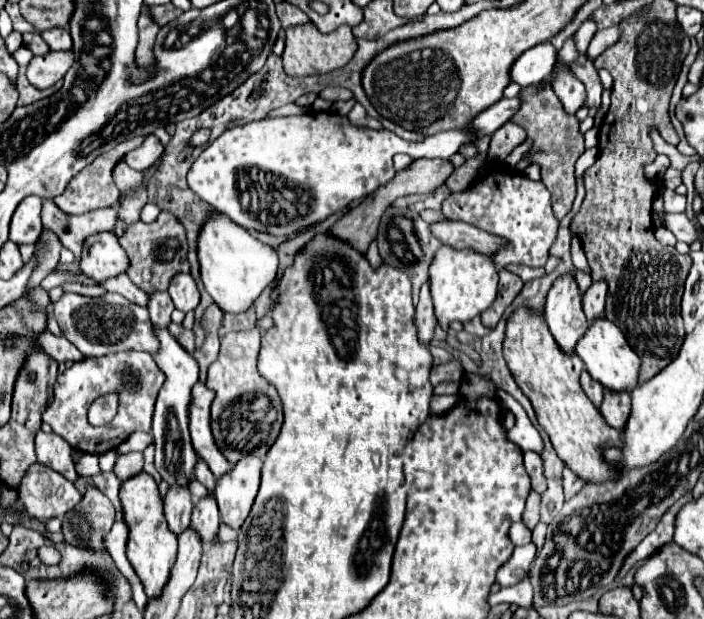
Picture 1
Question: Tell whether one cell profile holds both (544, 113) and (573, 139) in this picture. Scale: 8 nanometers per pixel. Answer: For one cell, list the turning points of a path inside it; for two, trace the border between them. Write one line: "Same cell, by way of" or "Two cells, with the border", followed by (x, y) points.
Same cell, by way of (560, 131)

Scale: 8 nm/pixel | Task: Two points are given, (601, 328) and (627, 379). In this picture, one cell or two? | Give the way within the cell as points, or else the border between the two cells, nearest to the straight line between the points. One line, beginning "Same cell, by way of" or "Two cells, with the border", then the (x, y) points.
Same cell, by way of (606, 354)

